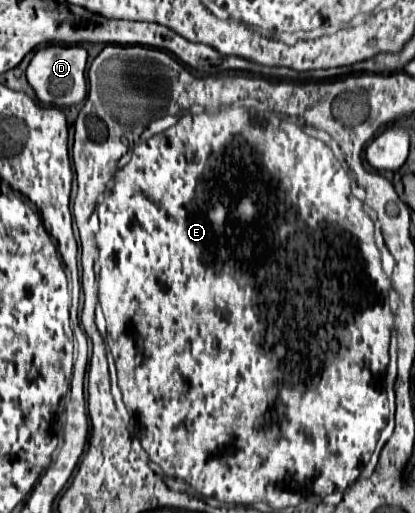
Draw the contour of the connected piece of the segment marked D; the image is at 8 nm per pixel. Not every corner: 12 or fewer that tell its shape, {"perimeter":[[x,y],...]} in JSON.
{"perimeter":[[44,45],[26,77],[42,105],[86,99],[84,47]]}

